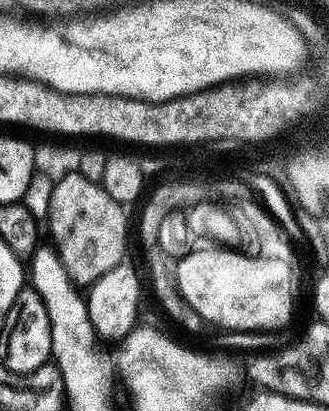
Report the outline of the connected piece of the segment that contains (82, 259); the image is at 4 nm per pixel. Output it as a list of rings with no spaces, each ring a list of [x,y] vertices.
[[[74,173],[54,181],[49,213],[51,245],[78,287],[88,288],[111,268],[126,261],[125,241],[129,238],[129,222],[125,219],[126,207],[111,200],[101,183],[92,183],[83,175]]]

